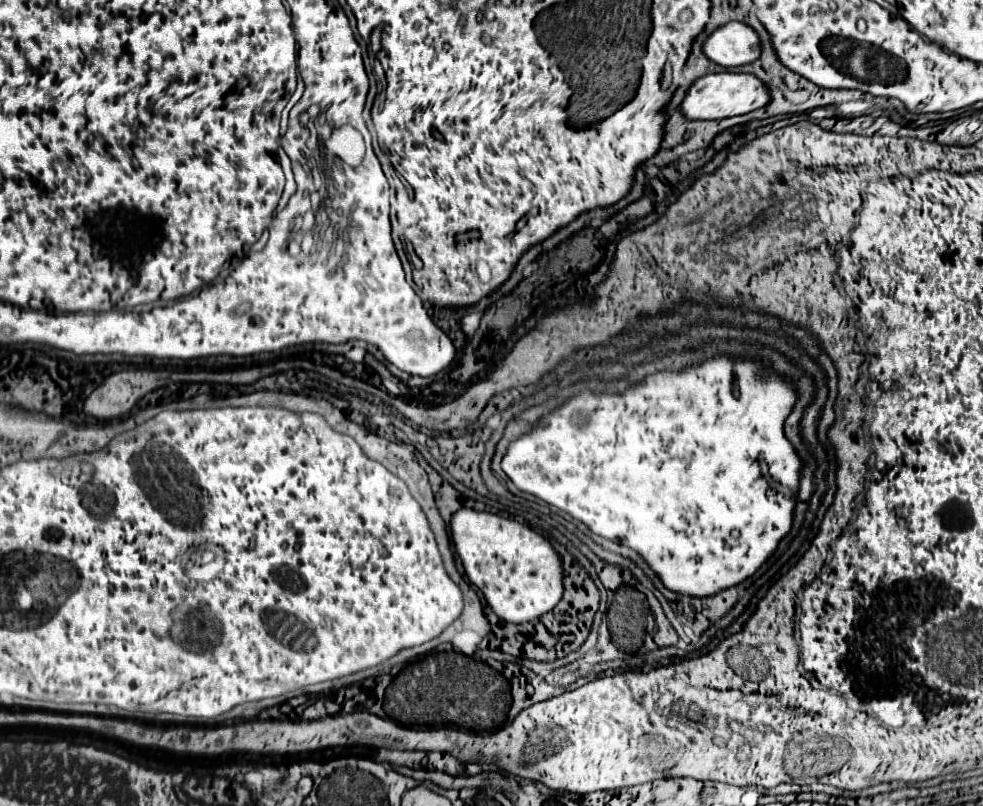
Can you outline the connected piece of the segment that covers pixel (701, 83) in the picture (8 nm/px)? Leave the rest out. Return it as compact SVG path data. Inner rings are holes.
M725 71L725 73L709 73L695 79L693 85L687 89L679 109L687 119L725 119L725 117L735 117L761 109L767 103L769 103L769 91L757 77L749 73Z

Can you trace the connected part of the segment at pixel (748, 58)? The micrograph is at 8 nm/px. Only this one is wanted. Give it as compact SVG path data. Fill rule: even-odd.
M739 21L717 27L703 43L703 55L721 67L753 63L761 53L757 33Z

